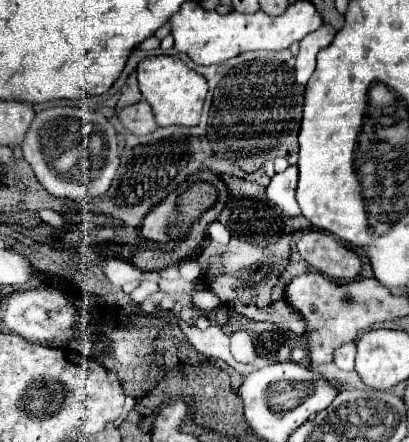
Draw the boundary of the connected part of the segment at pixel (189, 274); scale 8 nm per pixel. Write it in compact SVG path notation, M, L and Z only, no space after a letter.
M196 259L190 260L181 264L180 273L184 279L187 279L188 282L193 282L196 278L198 278L202 265L200 265Z

